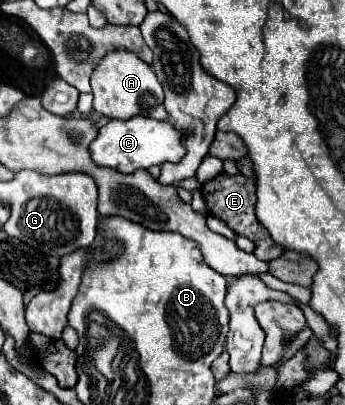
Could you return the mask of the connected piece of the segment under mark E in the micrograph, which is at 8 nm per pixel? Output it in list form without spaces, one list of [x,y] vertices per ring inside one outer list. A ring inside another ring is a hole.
[[[225,173],[217,175],[211,183],[205,183],[201,187],[201,193],[205,197],[207,209],[211,215],[219,217],[229,229],[233,229],[237,235],[243,235],[255,243],[255,257],[261,261],[271,261],[283,253],[283,249],[271,239],[267,229],[257,221],[255,217],[255,181],[247,179],[243,175],[229,177]]]

